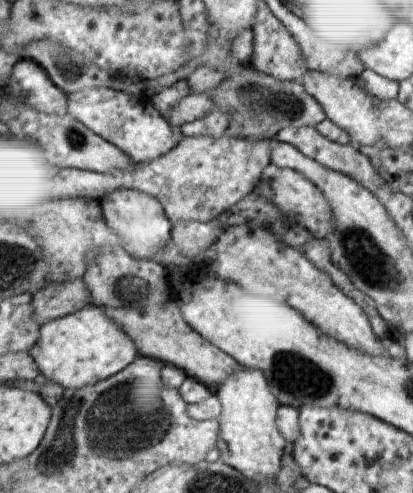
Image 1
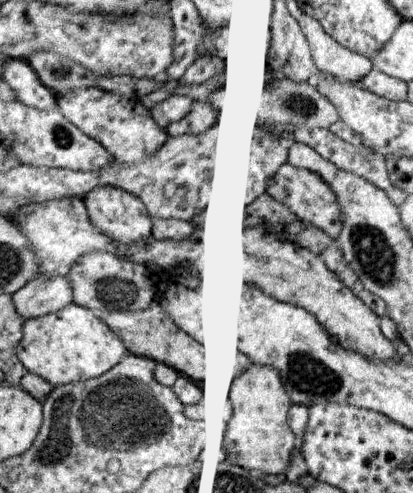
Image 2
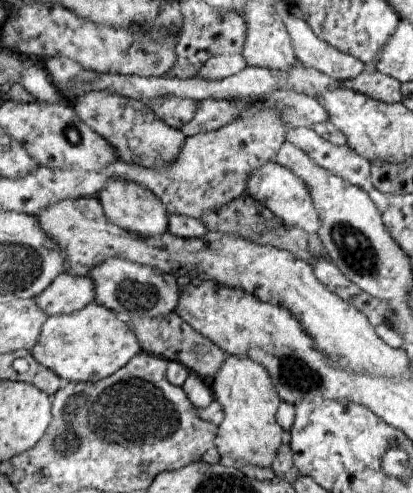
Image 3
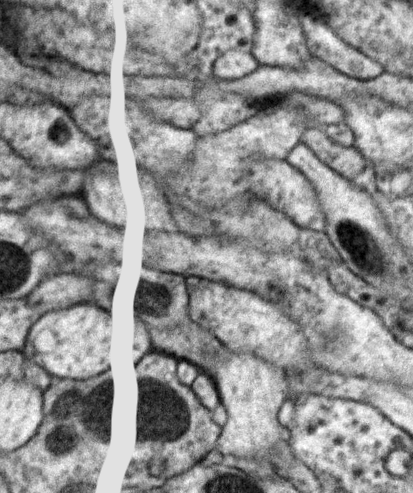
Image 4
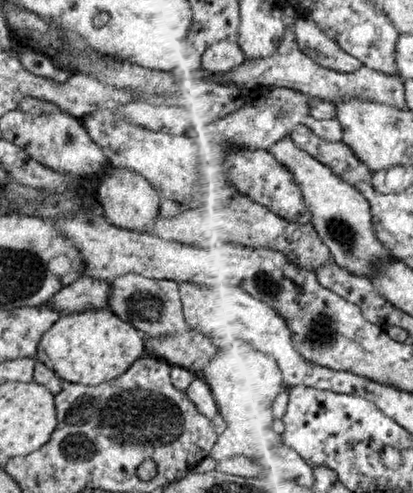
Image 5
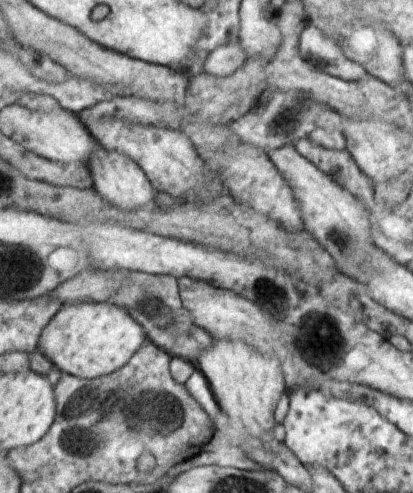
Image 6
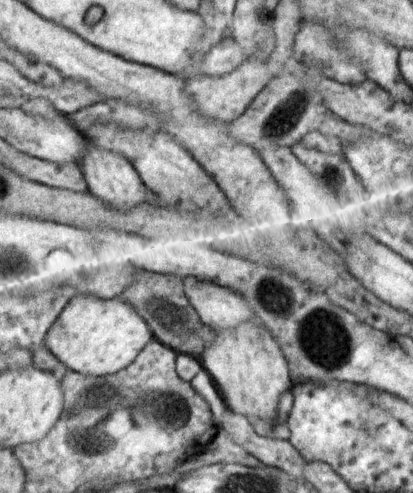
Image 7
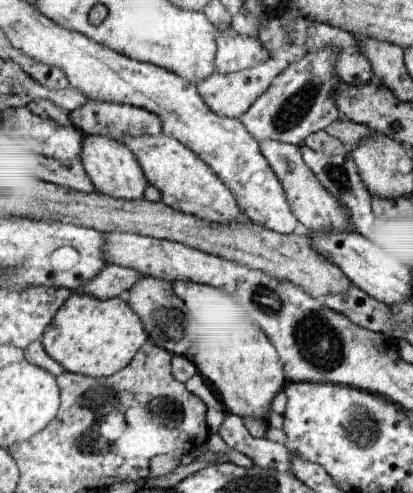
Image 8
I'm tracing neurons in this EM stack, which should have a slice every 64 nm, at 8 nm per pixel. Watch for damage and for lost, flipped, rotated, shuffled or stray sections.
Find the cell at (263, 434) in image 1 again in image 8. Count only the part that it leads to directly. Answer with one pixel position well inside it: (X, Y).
(240, 362)

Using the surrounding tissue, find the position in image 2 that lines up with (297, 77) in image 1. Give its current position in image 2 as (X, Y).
(311, 77)

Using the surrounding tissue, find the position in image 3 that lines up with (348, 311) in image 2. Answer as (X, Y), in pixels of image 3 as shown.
(338, 311)

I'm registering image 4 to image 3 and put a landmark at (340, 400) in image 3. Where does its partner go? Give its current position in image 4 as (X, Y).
(346, 400)

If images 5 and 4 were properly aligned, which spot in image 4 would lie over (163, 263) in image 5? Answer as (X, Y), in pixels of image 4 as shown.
(169, 256)

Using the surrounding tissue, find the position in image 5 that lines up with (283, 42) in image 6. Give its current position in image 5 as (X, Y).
(281, 35)

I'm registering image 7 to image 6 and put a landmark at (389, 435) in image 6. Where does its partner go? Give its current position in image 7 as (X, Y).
(394, 433)

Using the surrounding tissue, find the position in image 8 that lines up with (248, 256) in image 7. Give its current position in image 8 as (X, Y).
(243, 258)

